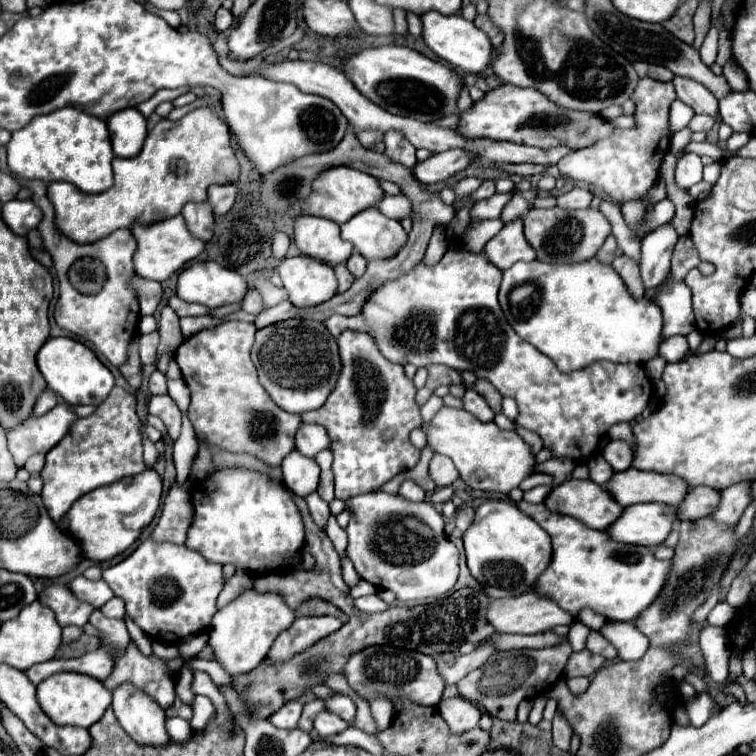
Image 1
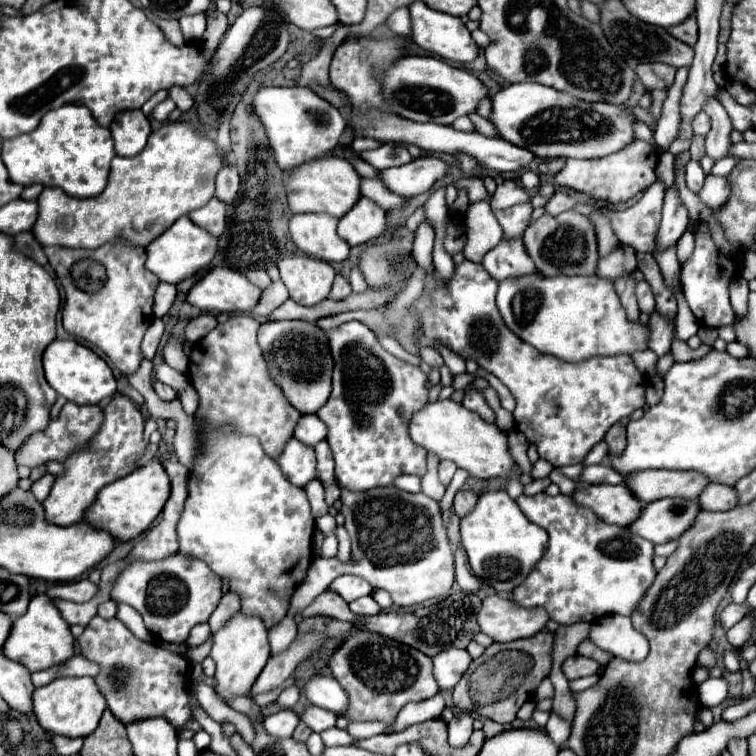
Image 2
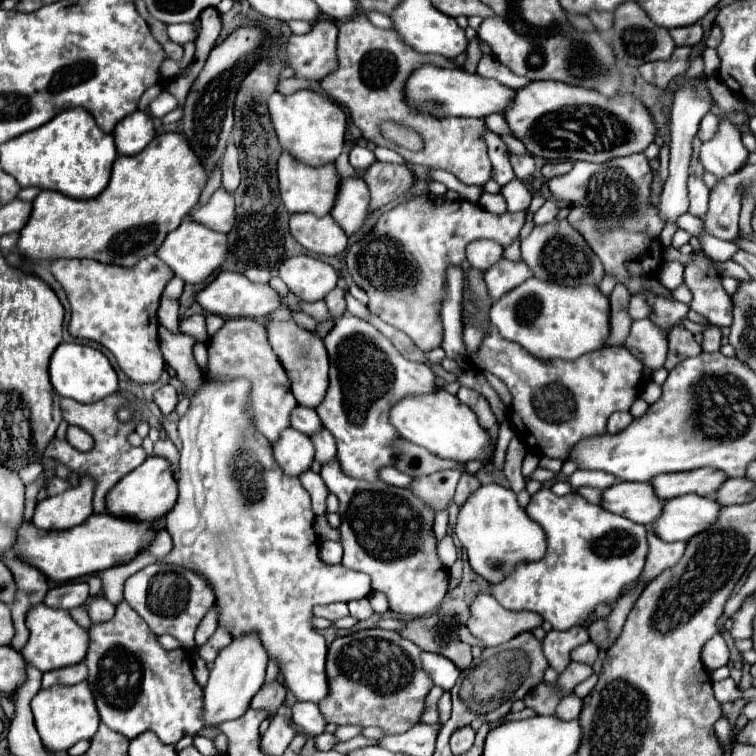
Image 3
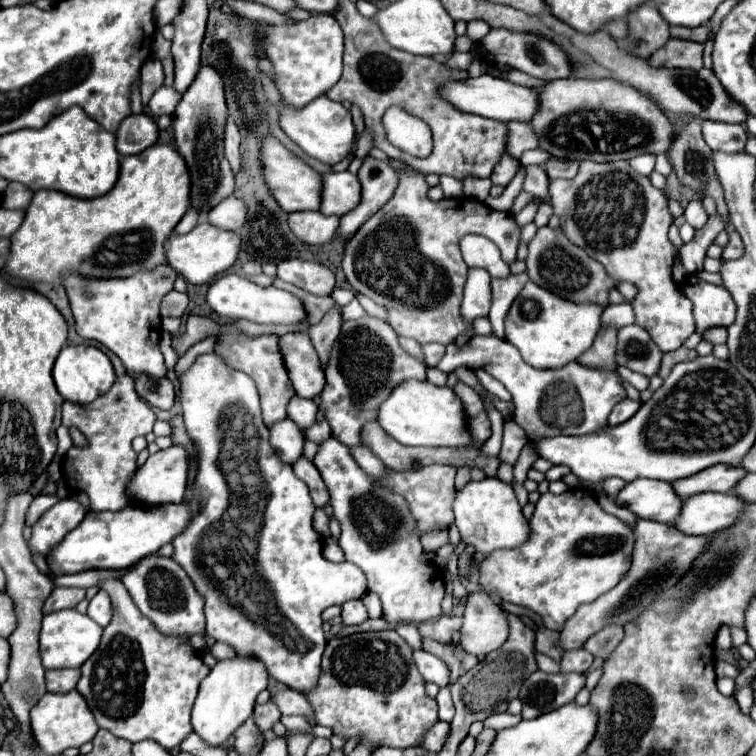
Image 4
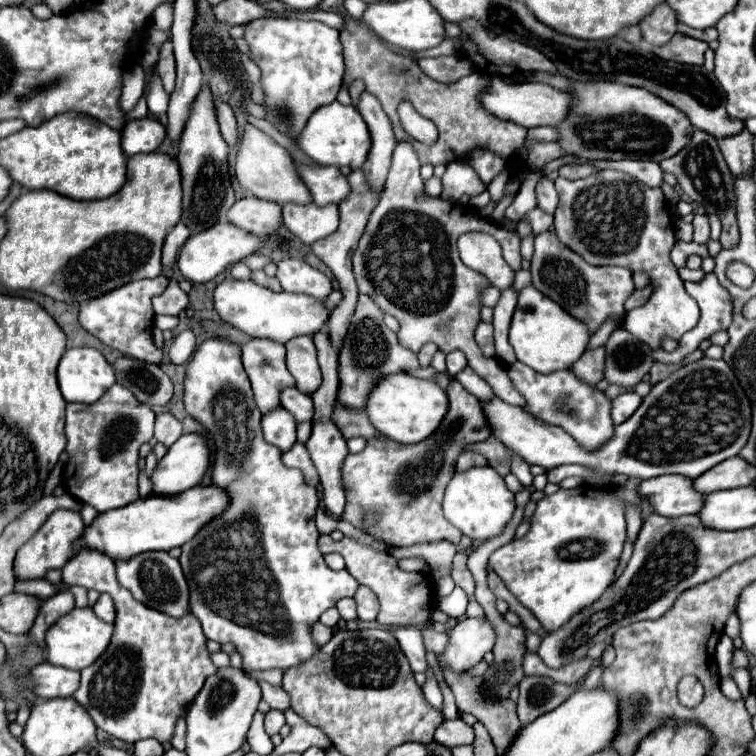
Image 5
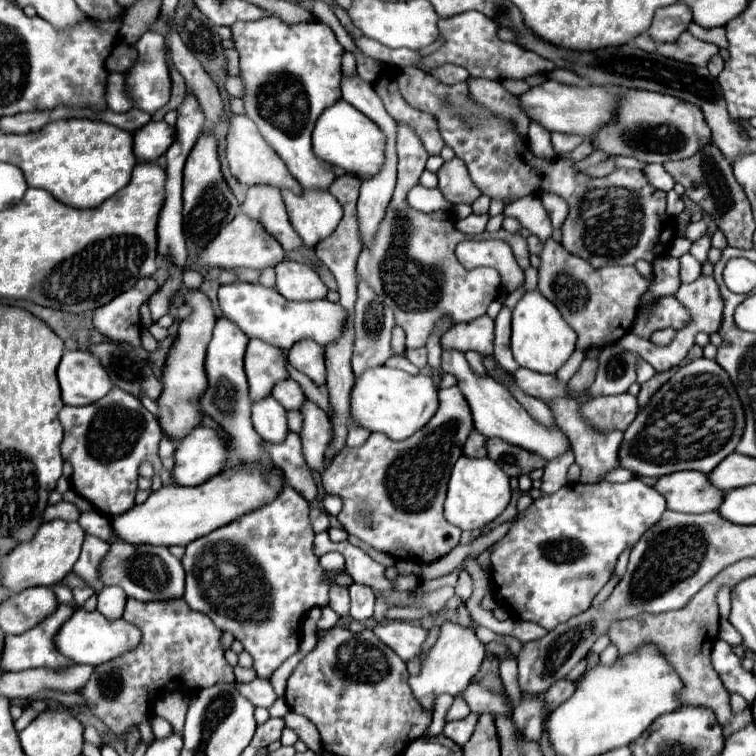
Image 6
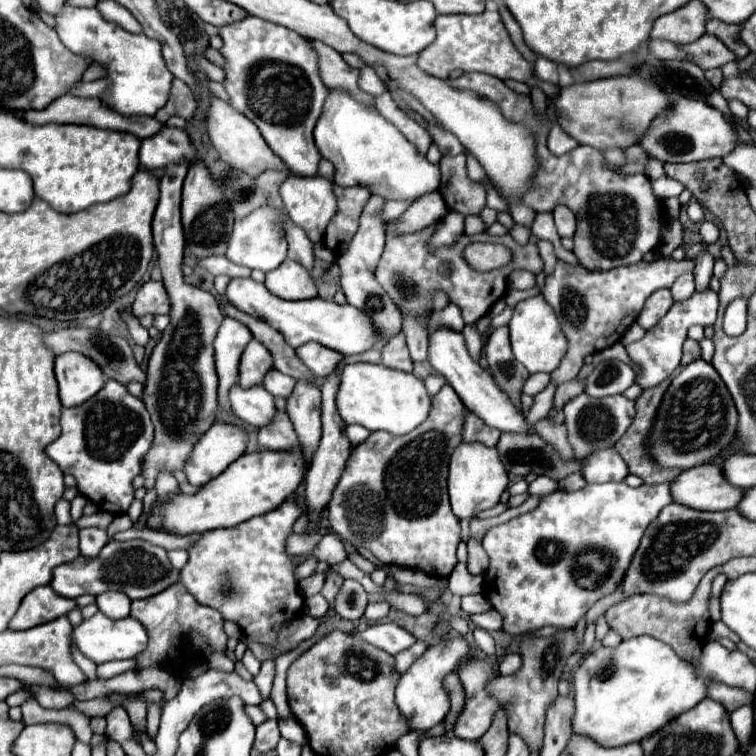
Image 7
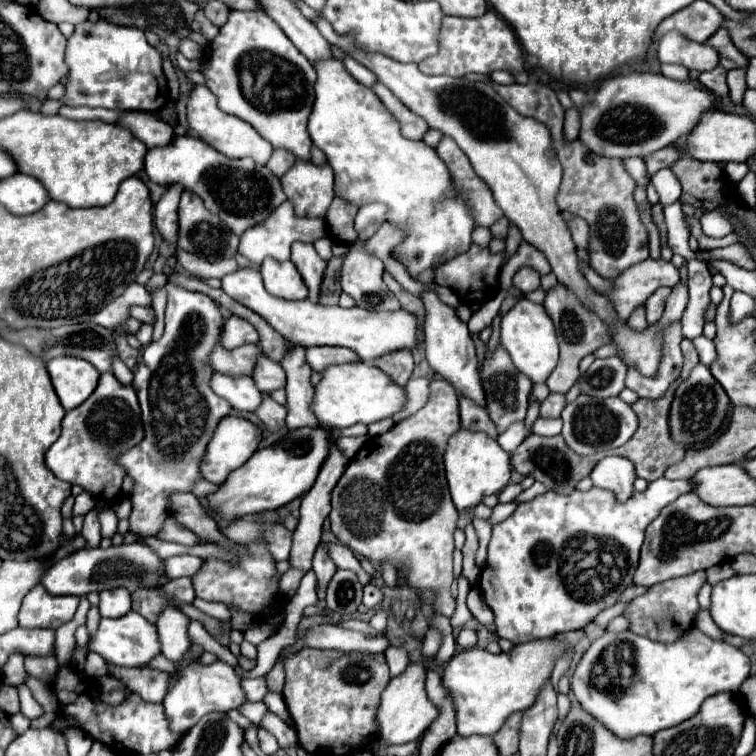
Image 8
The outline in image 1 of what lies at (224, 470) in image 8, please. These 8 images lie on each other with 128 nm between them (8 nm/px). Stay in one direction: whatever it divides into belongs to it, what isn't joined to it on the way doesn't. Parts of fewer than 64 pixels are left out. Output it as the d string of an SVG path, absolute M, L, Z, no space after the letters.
M146 468L144 474L138 474L136 478L122 478L120 482L112 482L112 486L102 486L100 490L88 492L72 506L58 526L78 540L84 558L94 562L112 560L116 554L122 554L126 548L130 548L142 530L154 520L160 506L160 496L162 478L156 470Z

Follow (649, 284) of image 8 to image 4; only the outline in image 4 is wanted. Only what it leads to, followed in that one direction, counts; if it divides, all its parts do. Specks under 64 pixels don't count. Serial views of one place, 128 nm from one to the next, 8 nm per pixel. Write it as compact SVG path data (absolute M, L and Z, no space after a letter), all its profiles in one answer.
M550 226L538 228L536 236L528 244L526 266L528 266L528 276L534 284L576 304L590 302L590 304L600 304L606 308L610 304L608 292L618 286L618 282L604 270L604 266L600 266L600 262L590 258L584 250L574 246L560 228L556 230Z

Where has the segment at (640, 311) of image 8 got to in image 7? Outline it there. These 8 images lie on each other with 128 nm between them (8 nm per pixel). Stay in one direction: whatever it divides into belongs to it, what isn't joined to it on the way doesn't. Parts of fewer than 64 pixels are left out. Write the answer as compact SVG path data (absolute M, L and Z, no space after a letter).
M634 322L634 324L626 330L626 334L622 336L620 344L622 344L622 346L628 346L632 340L640 340L644 334L646 334L646 330L644 330L640 324L636 324L636 322Z

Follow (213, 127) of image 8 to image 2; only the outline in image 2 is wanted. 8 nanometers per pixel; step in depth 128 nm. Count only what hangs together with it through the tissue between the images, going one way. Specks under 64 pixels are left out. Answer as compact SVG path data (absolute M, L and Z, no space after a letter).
M324 156L304 166L286 170L284 188L286 188L286 198L292 214L324 212L334 218L342 218L360 198L360 176L348 160L336 156Z

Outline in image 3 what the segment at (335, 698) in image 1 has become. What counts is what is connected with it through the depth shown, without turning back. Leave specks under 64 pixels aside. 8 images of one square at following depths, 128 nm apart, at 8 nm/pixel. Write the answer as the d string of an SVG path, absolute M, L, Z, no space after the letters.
M198 342L194 346L194 358L202 370L202 384L196 388L190 408L188 412L180 418L178 424L178 432L182 438L182 456L180 456L180 480L178 480L178 488L180 488L180 496L176 506L166 514L165 527L172 537L173 549L165 557L160 558L158 562L164 564L180 564L196 574L202 574L206 578L206 582L212 586L214 594L216 594L216 604L218 604L218 626L224 626L224 630L228 630L232 634L232 638L236 638L236 634L248 634L248 632L256 632L268 652L270 658L274 658L280 666L280 674L284 678L284 686L296 696L296 700L310 700L310 702L320 702L322 698L326 698L328 694L328 678L326 678L326 670L324 670L324 662L326 662L326 642L324 638L314 630L312 626L312 608L314 606L322 606L322 604L332 604L332 602L350 602L350 600L360 600L364 596L368 596L372 592L370 588L370 578L364 572L356 572L350 570L342 564L326 564L320 560L318 556L318 538L314 534L312 522L314 522L314 512L312 512L311 498L308 492L304 490L304 486L300 484L298 478L286 476L280 466L276 464L274 456L272 456L272 444L260 434L256 436L256 426L252 422L252 406L250 406L250 382L244 378L238 380L214 380L208 374L208 352L206 352L206 344Z

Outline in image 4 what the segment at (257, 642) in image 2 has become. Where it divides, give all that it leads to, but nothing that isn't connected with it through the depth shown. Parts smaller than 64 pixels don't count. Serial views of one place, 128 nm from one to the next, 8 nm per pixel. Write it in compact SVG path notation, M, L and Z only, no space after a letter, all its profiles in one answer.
M236 656L234 660L220 660L202 680L200 692L192 710L192 728L208 746L222 746L254 712L256 696L266 690L268 672L262 662L254 658Z

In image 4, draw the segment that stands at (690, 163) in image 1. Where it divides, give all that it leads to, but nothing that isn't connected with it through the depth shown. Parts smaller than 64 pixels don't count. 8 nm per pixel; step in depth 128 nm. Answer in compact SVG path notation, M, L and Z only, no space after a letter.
M692 200L692 202L688 204L684 216L686 216L686 222L688 222L692 228L696 228L696 230L700 230L700 228L704 226L704 222L708 220L708 214L704 212L700 200Z

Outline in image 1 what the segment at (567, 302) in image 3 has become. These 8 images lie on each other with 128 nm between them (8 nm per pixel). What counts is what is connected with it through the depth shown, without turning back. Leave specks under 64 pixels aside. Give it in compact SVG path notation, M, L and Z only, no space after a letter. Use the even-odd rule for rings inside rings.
M596 258L566 266L552 266L538 260L516 262L504 270L498 298L516 334L552 358L562 372L580 370L596 360L644 364L658 354L662 332L660 308L648 298L632 298L616 270L600 264ZM522 284L534 284L538 288L540 302L536 302L536 308L532 304L510 304L510 290Z

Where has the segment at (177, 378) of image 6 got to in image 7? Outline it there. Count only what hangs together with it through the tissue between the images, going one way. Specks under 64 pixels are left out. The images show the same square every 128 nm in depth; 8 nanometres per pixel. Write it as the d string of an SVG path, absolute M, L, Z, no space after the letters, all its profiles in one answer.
M180 162L174 166L168 166L162 180L160 180L160 200L156 206L156 214L152 220L152 234L154 234L154 246L158 252L158 266L162 270L164 278L164 288L170 300L170 324L162 332L158 344L154 346L150 358L148 358L148 368L146 368L146 384L144 384L144 394L142 402L146 404L146 410L152 418L154 424L154 446L148 450L142 466L142 476L144 476L144 488L152 490L158 474L166 470L168 474L174 474L176 470L184 470L184 464L196 444L196 440L216 422L216 412L218 412L218 378L216 378L216 368L214 368L214 338L222 322L222 310L216 302L216 298L202 288L192 288L190 284L184 282L182 278L182 254L184 254L184 232L182 232L182 222L180 222L180 194L182 194L182 182L188 172L188 162Z

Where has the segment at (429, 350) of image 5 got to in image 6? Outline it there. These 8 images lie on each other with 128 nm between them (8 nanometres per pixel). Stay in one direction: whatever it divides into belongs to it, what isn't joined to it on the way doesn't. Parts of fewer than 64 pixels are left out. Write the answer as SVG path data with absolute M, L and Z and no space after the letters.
M412 348L412 350L406 350L406 358L416 364L418 368L424 368L426 366L426 348Z

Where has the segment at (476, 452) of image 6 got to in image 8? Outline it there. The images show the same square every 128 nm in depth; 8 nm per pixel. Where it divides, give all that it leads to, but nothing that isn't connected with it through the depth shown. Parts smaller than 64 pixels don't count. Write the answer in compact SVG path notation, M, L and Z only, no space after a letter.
M458 396L458 406L460 406L460 422L464 428L486 432L492 438L498 436L496 426L488 418L488 412L484 410L484 406L476 406L476 402L470 402L470 398L466 396Z

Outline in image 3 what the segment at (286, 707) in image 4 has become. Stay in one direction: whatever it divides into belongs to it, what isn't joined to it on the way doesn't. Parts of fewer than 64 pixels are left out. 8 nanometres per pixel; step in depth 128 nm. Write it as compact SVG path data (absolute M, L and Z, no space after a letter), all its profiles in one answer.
M296 702L292 706L292 720L314 736L322 734L324 726L326 726L326 722L318 710L318 704L314 704L314 702Z

